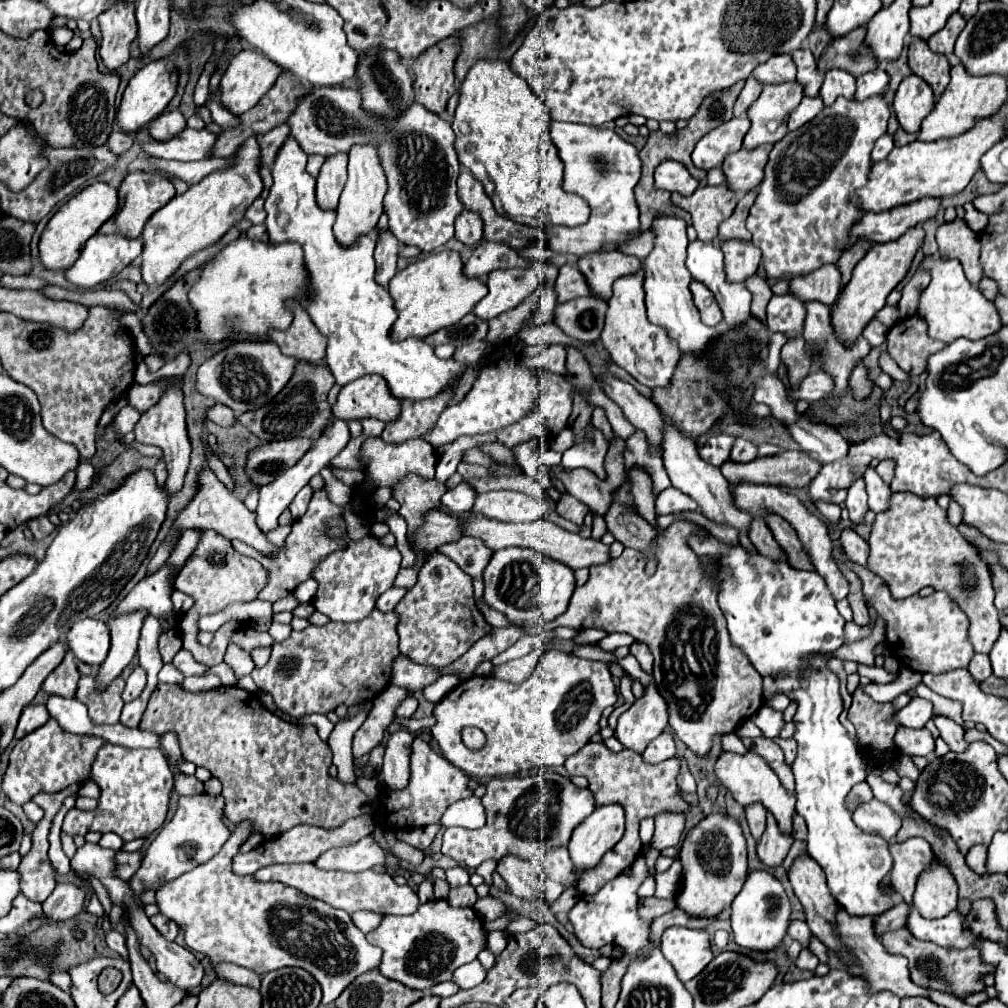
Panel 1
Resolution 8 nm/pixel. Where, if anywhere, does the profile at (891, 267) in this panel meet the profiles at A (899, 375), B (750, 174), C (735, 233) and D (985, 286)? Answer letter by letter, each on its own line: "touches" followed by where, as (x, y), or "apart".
A: apart
B: apart
C: apart
D: apart

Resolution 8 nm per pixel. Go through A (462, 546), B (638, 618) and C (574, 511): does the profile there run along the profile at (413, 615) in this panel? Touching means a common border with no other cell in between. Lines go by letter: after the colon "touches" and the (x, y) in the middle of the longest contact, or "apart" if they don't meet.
A: touches (456, 563)
B: touches (467, 649)
C: apart

